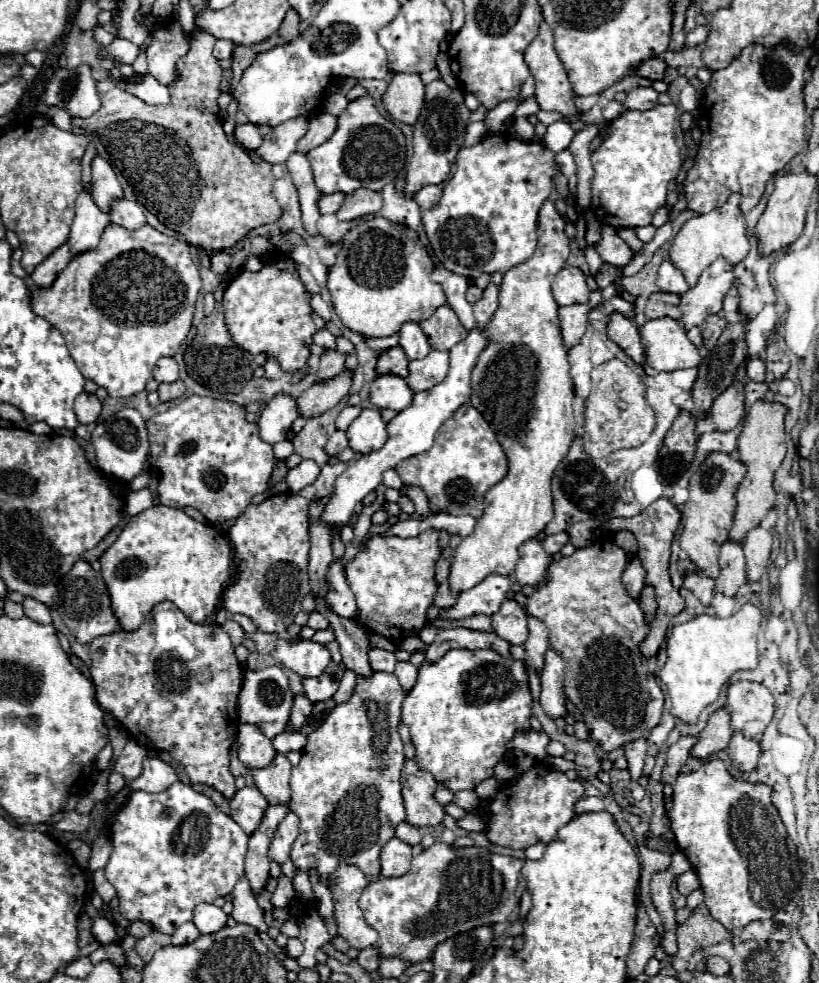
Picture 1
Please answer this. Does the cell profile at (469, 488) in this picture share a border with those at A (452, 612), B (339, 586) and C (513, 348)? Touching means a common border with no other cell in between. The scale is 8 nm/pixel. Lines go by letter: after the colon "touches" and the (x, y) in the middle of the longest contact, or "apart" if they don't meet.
A: apart
B: apart
C: touches (501, 448)

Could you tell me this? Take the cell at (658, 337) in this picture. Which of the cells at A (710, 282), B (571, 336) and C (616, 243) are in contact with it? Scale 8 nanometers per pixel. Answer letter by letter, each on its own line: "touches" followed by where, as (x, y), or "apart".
A: touches (682, 325)
B: apart
C: apart

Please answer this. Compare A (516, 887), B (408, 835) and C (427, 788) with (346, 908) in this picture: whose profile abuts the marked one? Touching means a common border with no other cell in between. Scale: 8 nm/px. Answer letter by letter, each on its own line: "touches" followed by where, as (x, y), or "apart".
A: touches (363, 915)
B: apart
C: apart

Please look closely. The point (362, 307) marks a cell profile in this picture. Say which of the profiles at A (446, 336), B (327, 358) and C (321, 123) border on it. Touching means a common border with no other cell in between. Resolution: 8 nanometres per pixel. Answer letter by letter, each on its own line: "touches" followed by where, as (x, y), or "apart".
A: touches (433, 312)
B: apart
C: apart

